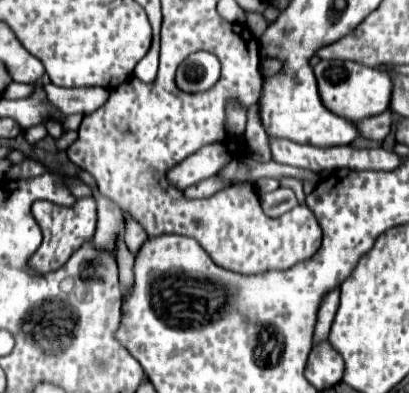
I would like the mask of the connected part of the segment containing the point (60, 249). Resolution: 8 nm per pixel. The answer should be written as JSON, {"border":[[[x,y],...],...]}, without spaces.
{"border":[[[89,197],[89,199],[77,199],[77,203],[72,207],[58,206],[49,201],[35,201],[33,207],[31,207],[31,211],[33,211],[33,217],[37,219],[37,223],[39,223],[41,231],[43,231],[43,243],[41,243],[41,247],[35,251],[35,255],[29,261],[29,265],[35,271],[49,273],[49,271],[55,271],[55,269],[63,267],[67,263],[67,259],[87,239],[93,237],[95,219],[97,219],[93,197]]]}

